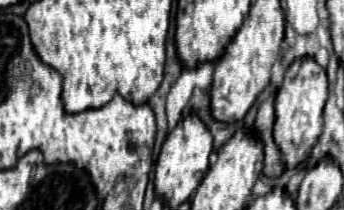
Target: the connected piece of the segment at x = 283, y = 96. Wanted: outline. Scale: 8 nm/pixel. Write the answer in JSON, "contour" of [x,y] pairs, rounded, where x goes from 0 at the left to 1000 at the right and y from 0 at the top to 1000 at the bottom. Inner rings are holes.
{"contour":[[[863,281],[834,338],[828,386],[799,462],[799,595],[794,662],[817,719],[817,757],[828,805],[852,805],[881,776],[904,710],[916,700],[933,605],[939,605],[939,500],[951,481],[951,357],[945,329],[927,319],[904,281]]]}

